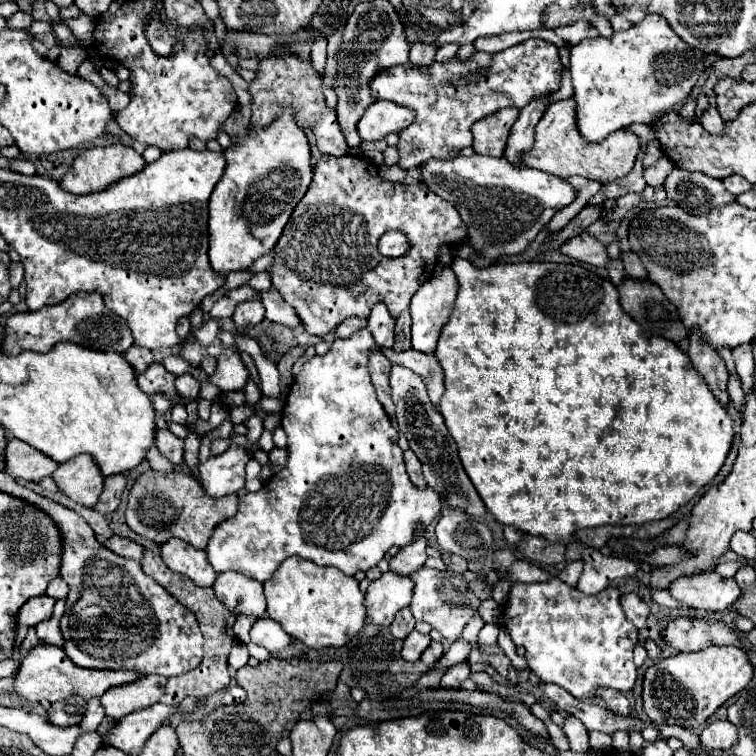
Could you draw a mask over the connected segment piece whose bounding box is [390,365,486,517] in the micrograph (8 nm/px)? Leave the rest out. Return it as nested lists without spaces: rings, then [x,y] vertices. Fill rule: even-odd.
[[[392,365],[390,387],[392,387],[392,401],[396,405],[398,427],[406,435],[406,439],[410,443],[410,449],[420,459],[422,469],[424,469],[424,479],[428,481],[428,485],[438,495],[448,499],[448,503],[452,507],[460,507],[466,513],[470,513],[472,517],[482,517],[486,513],[486,507],[484,507],[482,499],[478,497],[472,481],[466,475],[466,471],[462,469],[462,463],[460,463],[460,457],[458,457],[458,447],[456,447],[454,439],[450,437],[442,415],[432,407],[422,379],[414,371],[410,371],[402,365]],[[428,421],[430,421],[430,425],[426,425]]]

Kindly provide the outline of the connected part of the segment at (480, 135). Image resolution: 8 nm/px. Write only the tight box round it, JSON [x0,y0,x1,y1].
[472,109,518,157]

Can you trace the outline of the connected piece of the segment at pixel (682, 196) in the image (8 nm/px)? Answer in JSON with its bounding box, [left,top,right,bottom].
[662,167,734,215]

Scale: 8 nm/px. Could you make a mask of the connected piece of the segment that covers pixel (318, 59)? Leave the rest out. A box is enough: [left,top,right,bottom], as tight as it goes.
[311,38,327,78]

